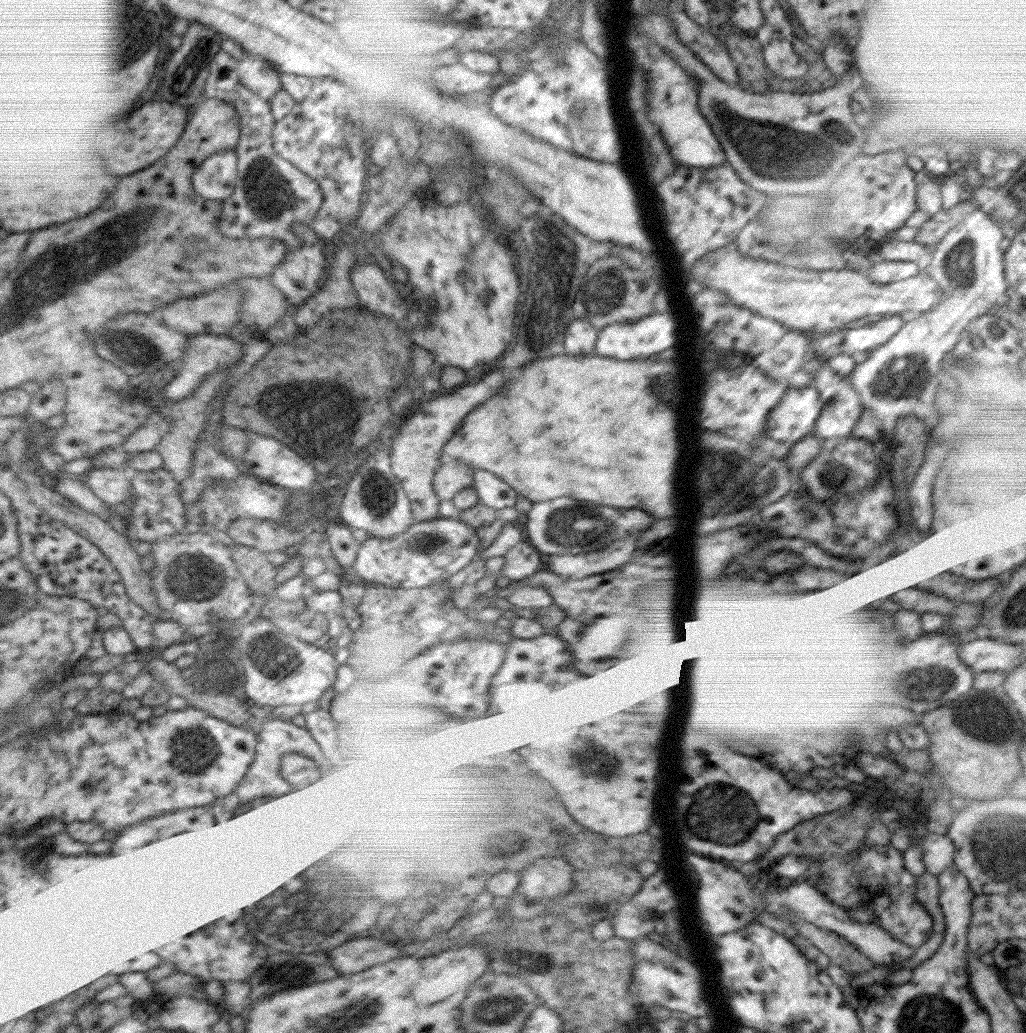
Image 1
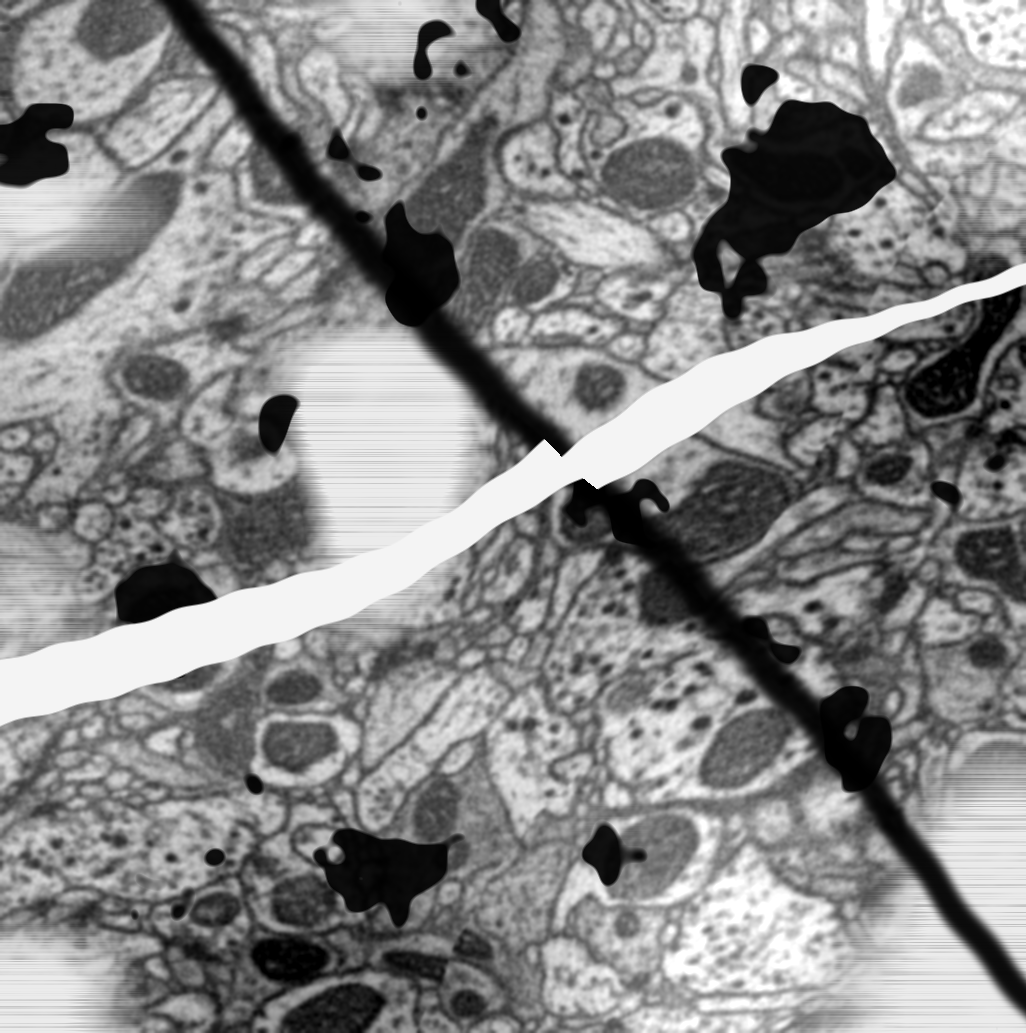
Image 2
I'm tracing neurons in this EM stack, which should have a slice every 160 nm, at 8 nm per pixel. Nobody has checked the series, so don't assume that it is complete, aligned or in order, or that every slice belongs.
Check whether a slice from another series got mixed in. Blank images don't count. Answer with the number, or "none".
none

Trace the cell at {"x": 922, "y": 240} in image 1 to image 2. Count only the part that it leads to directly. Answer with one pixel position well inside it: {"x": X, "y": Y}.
{"x": 1017, "y": 193}

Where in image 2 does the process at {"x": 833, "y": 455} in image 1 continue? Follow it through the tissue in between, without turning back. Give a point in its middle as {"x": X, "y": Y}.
{"x": 898, "y": 473}

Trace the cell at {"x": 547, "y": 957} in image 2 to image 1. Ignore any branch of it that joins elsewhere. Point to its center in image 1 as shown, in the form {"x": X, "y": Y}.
{"x": 666, "y": 981}

